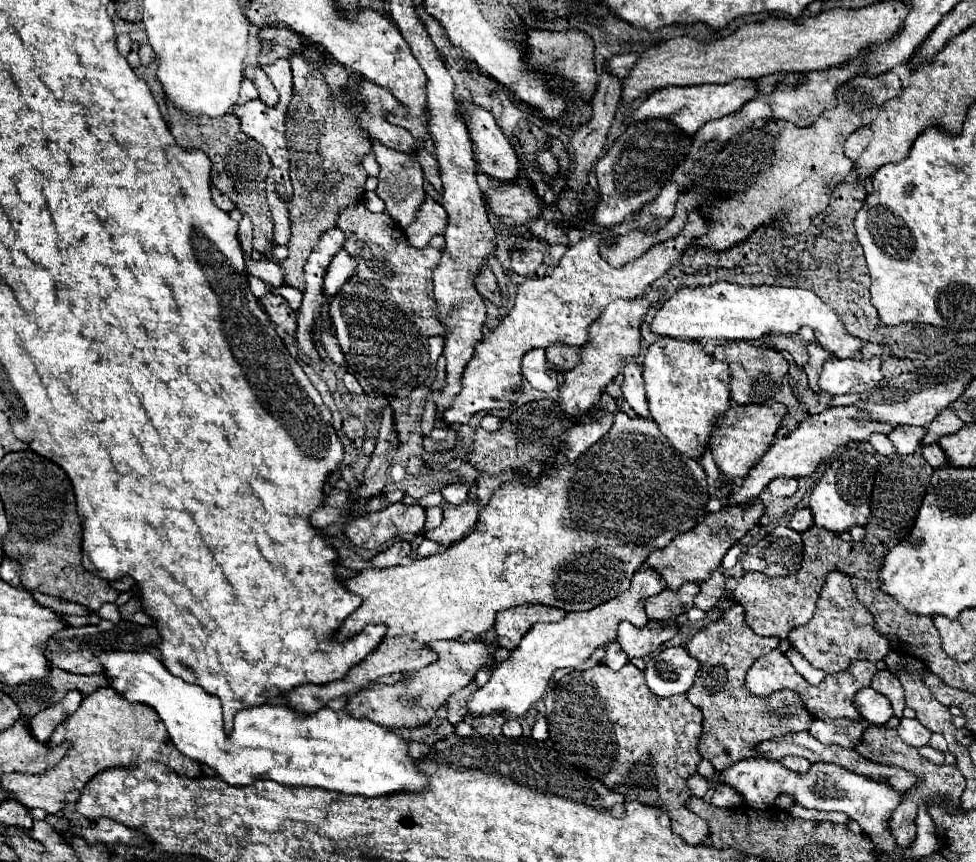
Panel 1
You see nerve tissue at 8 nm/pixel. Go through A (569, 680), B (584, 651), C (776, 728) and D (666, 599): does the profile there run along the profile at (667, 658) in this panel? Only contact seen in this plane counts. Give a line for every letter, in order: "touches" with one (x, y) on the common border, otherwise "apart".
A: touches (655, 694)
B: apart
C: touches (698, 667)
D: apart

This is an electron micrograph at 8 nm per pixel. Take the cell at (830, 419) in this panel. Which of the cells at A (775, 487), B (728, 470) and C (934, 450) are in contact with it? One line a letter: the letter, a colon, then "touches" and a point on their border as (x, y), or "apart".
A: touches (779, 477)
B: touches (758, 458)
C: apart

